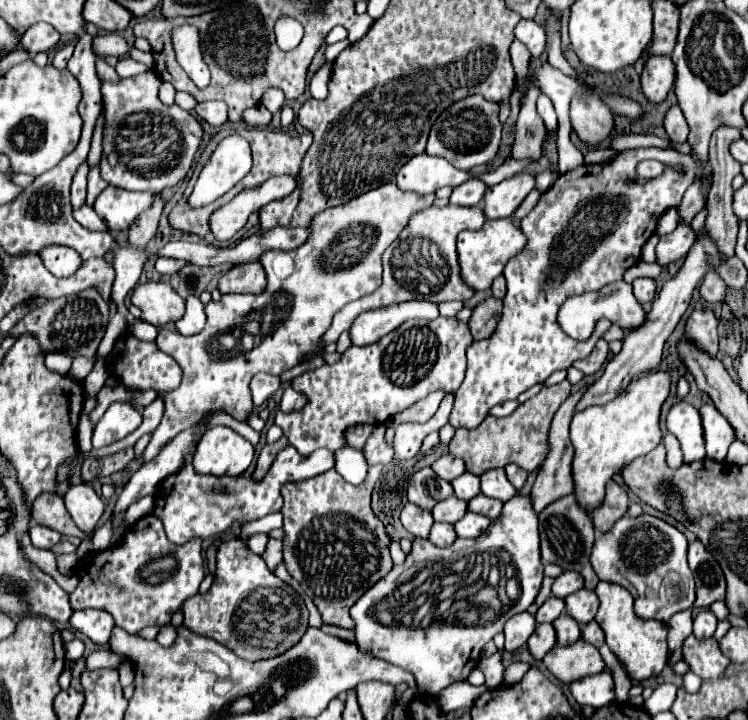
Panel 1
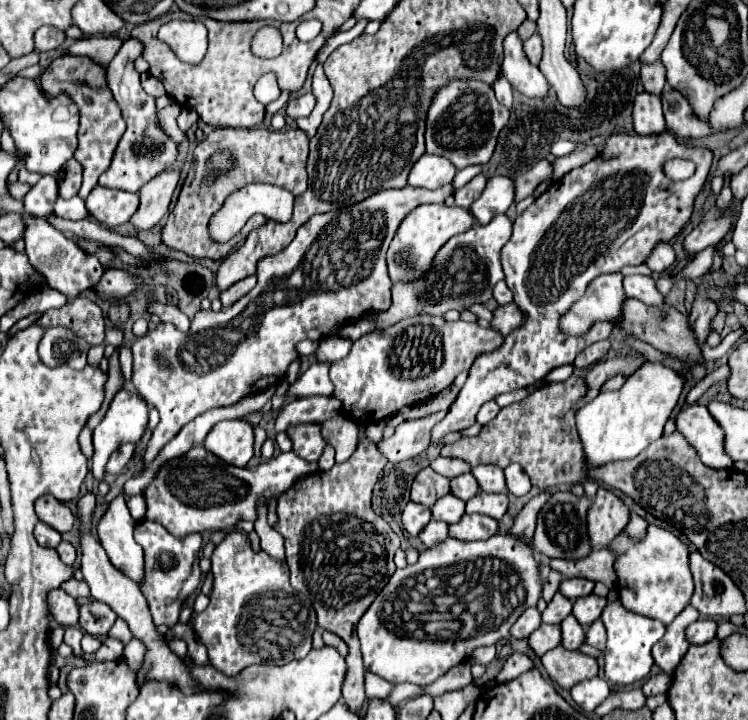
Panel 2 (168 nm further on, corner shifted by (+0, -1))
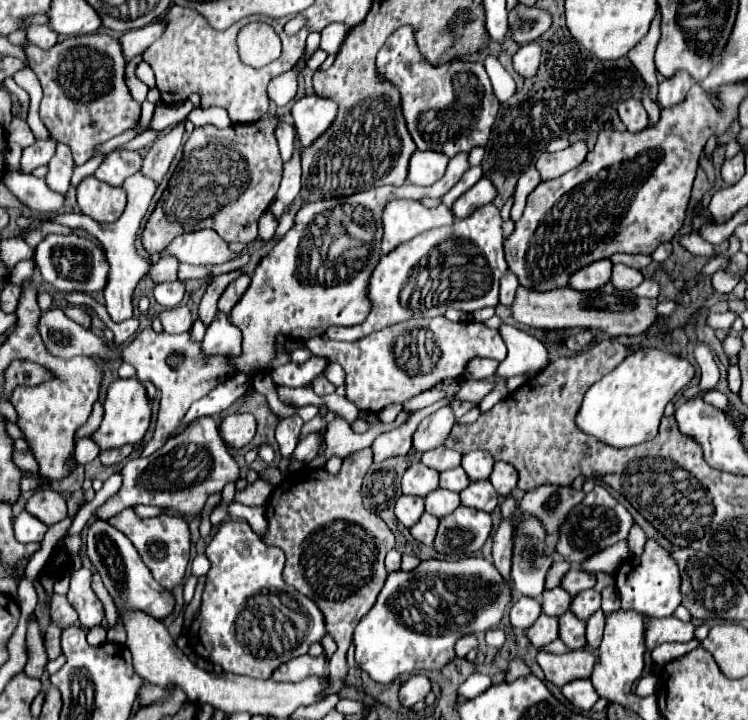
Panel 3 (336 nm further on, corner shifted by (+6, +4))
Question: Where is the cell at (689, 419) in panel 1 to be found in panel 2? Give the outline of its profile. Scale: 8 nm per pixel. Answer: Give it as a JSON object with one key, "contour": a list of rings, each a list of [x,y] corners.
{"contour":[[[690,404],[676,416],[676,430],[698,452],[700,460],[710,468],[732,468],[732,458],[724,454],[724,434],[702,404]]]}

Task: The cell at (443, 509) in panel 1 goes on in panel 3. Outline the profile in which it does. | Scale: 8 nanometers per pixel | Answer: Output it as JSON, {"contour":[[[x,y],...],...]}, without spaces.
{"contour":[[[436,489],[430,495],[426,495],[426,511],[438,519],[446,517],[460,505],[458,493],[450,493],[446,489]]]}

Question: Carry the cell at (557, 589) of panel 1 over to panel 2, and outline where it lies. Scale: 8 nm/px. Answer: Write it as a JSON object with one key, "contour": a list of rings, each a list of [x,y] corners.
{"contour":[[[568,578],[568,580],[562,580],[560,584],[560,594],[566,596],[568,600],[576,600],[580,596],[588,596],[594,588],[594,582],[592,580],[586,580],[586,578]]]}

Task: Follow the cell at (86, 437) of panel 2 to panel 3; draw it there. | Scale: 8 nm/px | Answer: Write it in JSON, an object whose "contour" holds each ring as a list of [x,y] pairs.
{"contour":[[[90,437],[78,439],[78,443],[76,443],[76,461],[80,465],[86,465],[86,463],[94,461],[98,457],[98,453],[100,453],[100,447],[94,439],[90,439]]]}

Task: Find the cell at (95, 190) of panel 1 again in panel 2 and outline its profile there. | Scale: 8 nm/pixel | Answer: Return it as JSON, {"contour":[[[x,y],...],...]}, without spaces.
{"contour":[[[64,54],[52,60],[52,64],[44,70],[42,74],[42,88],[48,96],[54,96],[58,92],[68,92],[72,100],[80,108],[80,130],[78,130],[78,150],[74,158],[82,164],[84,168],[84,182],[78,192],[78,196],[84,200],[90,190],[98,184],[100,174],[110,166],[112,154],[116,150],[116,144],[120,136],[124,134],[124,120],[120,114],[118,104],[112,100],[112,92],[108,92],[106,86],[106,70],[94,64],[88,56],[74,56],[74,54]]]}

